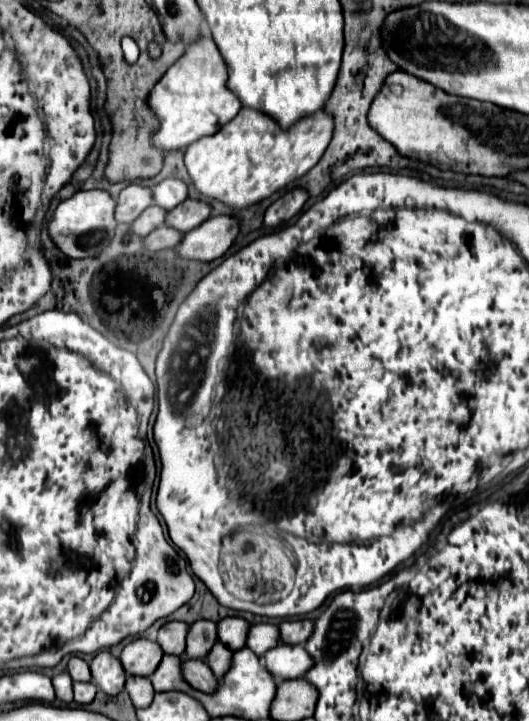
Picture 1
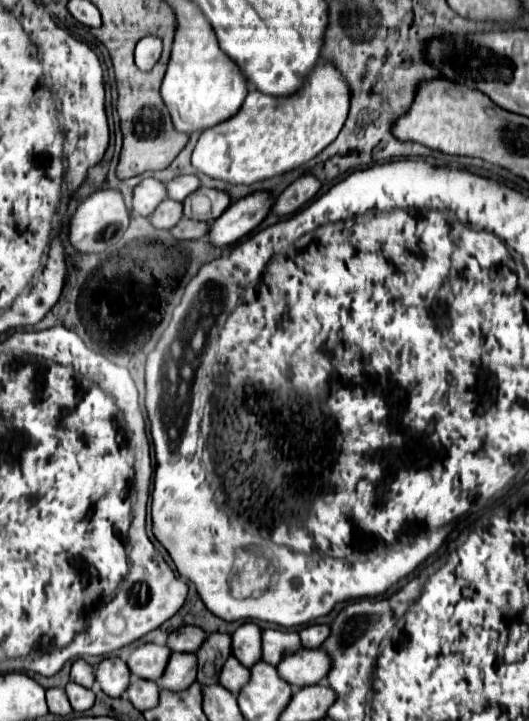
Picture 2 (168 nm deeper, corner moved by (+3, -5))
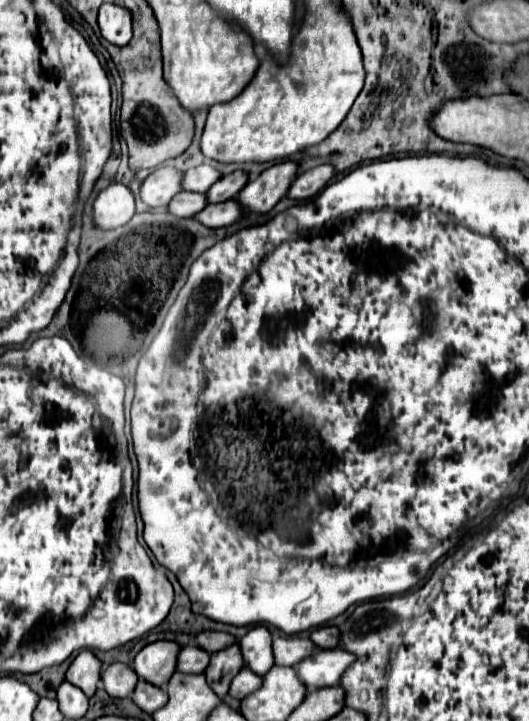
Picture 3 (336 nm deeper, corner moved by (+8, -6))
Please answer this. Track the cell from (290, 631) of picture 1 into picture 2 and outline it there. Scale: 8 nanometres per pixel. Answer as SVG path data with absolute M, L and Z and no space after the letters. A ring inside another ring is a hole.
M310 625L300 631L300 637L302 637L304 647L318 649L330 637L330 627L328 625Z

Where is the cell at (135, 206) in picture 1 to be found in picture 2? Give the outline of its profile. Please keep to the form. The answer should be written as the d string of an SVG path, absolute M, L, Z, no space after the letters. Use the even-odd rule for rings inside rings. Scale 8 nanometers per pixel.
M146 177L138 183L134 189L134 199L132 199L132 211L138 215L150 215L160 201L164 201L166 195L166 183L158 181L154 177Z

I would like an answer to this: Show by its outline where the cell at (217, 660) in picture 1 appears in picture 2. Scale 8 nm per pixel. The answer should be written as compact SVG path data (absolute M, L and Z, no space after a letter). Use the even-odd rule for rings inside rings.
M228 657L228 661L222 667L222 673L220 673L220 685L236 695L244 687L244 681L248 681L248 667L240 665L240 661L236 661L236 657Z

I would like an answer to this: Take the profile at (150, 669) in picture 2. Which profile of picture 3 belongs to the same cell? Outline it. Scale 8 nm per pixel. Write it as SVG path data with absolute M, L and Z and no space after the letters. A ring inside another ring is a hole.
M159 640L153 644L147 644L133 660L133 670L139 678L147 680L149 684L155 684L157 688L163 688L167 678L175 672L179 646L169 640Z

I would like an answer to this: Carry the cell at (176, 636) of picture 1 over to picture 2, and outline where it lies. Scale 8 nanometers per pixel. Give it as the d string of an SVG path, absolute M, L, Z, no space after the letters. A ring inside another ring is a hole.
M184 625L178 631L170 633L168 637L168 647L172 651L182 651L182 653L196 653L196 649L200 649L200 645L206 641L208 633L200 627L194 625Z

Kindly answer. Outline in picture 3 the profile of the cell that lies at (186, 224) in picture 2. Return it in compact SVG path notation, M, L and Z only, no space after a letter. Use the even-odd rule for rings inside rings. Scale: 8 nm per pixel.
M227 200L215 206L207 206L203 208L199 214L193 216L193 220L197 220L199 224L207 226L207 228L223 228L233 224L235 220L239 220L239 208L235 206L235 200Z

